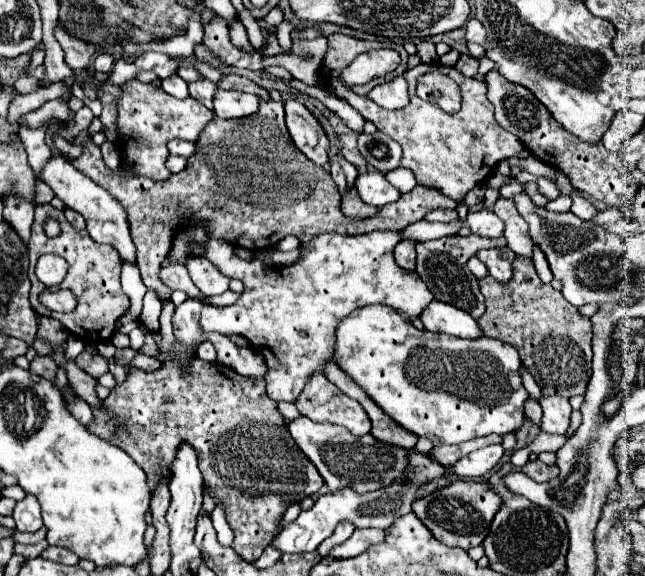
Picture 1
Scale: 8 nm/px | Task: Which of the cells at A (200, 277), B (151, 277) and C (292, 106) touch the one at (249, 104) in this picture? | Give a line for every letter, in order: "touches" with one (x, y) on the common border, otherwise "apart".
A: apart
B: touches (242, 116)
C: apart

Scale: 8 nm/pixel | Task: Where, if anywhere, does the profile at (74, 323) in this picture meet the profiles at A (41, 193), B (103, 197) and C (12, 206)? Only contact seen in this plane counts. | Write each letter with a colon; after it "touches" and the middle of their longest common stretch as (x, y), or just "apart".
A: touches (42, 205)
B: touches (103, 243)
C: touches (31, 225)

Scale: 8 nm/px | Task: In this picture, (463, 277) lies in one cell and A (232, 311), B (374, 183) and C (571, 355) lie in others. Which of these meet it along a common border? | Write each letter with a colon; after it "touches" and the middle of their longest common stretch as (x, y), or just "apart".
A: touches (425, 283)
B: apart
C: touches (484, 299)

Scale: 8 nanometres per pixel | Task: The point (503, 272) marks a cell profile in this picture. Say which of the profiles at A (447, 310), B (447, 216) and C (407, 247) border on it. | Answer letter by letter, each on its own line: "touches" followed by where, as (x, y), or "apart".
A: apart
B: apart
C: apart

